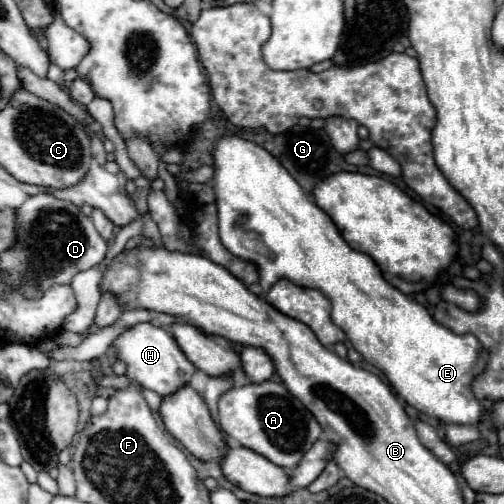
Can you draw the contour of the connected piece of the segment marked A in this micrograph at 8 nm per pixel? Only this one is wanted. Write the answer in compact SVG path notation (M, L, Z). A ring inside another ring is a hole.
M278 381L246 383L226 391L218 401L218 423L232 441L260 453L284 469L298 467L304 453L322 435L322 427L314 415L310 415L310 411Z

